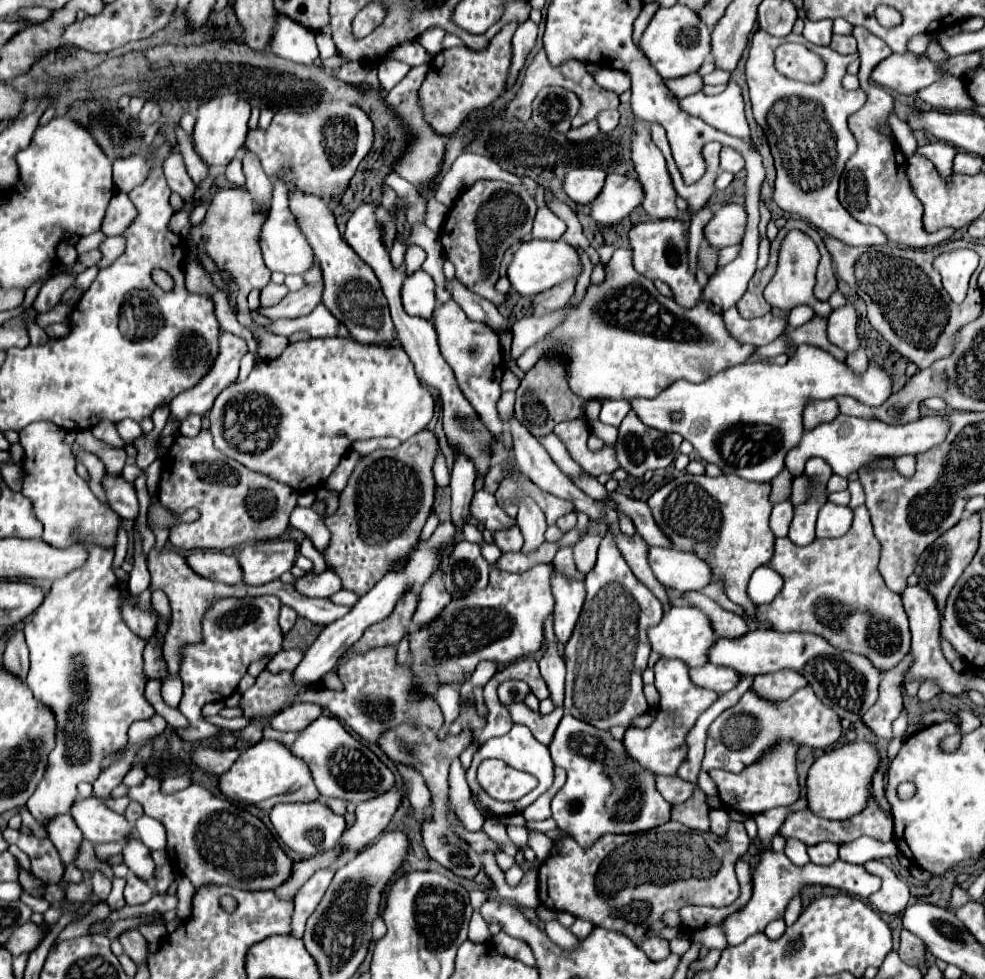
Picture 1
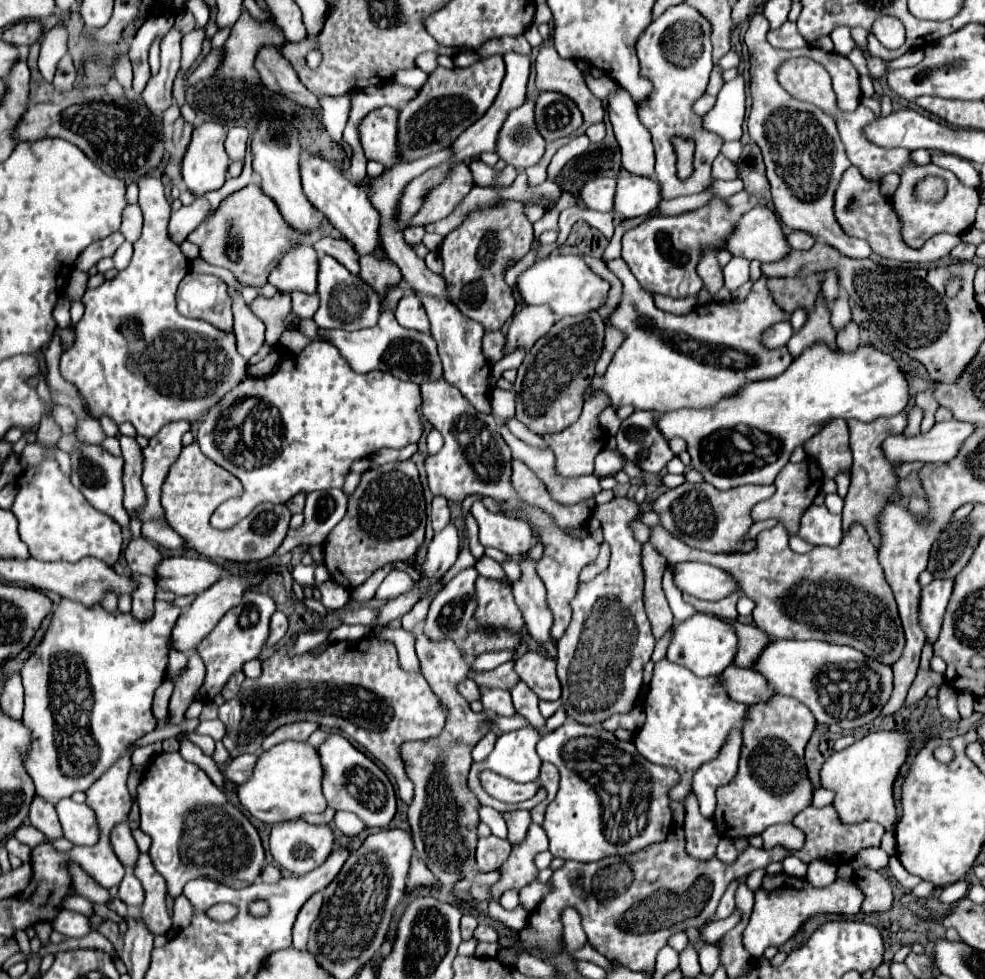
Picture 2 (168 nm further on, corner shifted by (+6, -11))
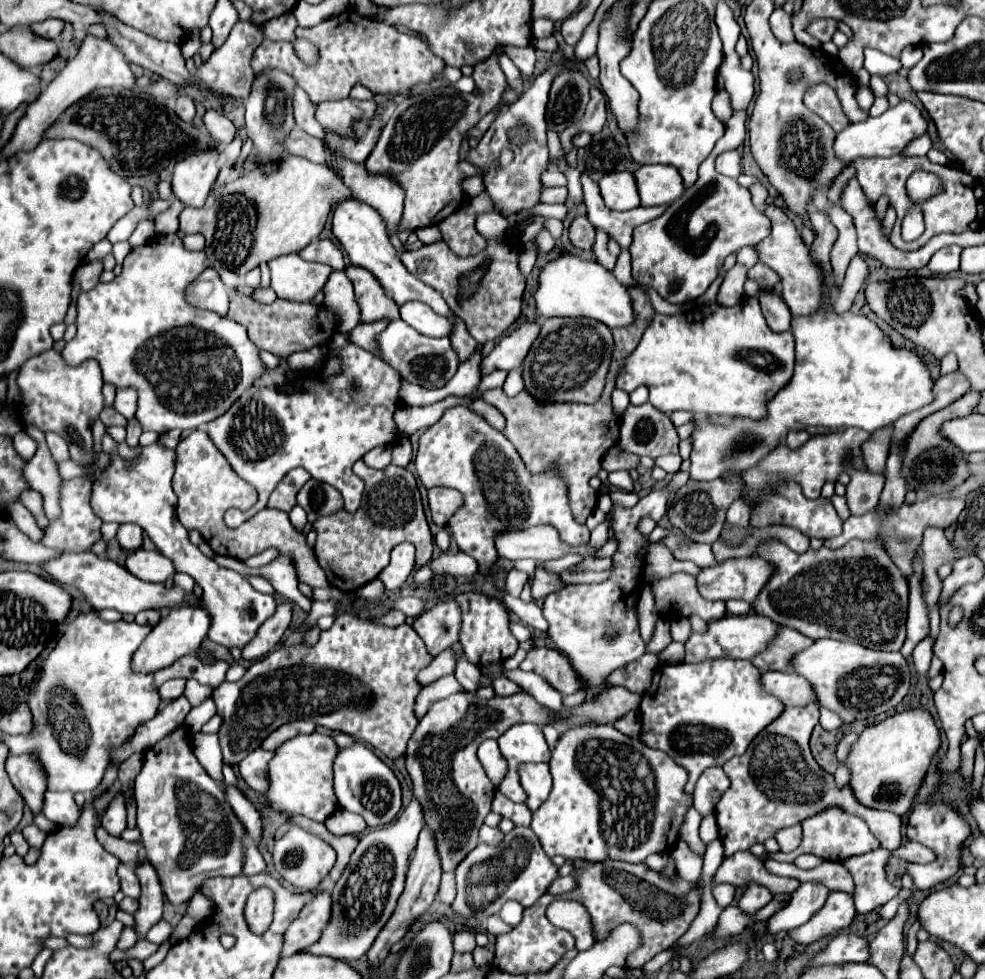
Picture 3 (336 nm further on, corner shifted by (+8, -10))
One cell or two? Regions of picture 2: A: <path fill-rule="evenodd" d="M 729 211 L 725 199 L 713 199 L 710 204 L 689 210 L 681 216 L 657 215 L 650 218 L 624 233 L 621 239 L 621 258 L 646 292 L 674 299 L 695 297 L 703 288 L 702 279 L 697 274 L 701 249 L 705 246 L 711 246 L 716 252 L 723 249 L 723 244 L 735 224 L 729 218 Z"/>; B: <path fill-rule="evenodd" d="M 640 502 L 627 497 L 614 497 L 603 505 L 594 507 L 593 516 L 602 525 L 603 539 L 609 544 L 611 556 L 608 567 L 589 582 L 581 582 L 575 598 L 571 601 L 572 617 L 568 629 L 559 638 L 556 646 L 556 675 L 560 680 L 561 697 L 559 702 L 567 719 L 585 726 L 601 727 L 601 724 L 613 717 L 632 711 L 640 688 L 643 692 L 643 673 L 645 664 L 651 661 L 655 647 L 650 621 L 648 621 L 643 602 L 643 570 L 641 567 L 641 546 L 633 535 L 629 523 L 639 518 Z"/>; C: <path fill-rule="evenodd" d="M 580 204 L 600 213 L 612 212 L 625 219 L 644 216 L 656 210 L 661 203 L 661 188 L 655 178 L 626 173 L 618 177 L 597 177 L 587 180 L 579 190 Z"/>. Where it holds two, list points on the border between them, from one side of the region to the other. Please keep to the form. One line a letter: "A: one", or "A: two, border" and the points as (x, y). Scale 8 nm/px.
A: one
B: one
C: two, border (617, 177), (612, 199), (612, 211)

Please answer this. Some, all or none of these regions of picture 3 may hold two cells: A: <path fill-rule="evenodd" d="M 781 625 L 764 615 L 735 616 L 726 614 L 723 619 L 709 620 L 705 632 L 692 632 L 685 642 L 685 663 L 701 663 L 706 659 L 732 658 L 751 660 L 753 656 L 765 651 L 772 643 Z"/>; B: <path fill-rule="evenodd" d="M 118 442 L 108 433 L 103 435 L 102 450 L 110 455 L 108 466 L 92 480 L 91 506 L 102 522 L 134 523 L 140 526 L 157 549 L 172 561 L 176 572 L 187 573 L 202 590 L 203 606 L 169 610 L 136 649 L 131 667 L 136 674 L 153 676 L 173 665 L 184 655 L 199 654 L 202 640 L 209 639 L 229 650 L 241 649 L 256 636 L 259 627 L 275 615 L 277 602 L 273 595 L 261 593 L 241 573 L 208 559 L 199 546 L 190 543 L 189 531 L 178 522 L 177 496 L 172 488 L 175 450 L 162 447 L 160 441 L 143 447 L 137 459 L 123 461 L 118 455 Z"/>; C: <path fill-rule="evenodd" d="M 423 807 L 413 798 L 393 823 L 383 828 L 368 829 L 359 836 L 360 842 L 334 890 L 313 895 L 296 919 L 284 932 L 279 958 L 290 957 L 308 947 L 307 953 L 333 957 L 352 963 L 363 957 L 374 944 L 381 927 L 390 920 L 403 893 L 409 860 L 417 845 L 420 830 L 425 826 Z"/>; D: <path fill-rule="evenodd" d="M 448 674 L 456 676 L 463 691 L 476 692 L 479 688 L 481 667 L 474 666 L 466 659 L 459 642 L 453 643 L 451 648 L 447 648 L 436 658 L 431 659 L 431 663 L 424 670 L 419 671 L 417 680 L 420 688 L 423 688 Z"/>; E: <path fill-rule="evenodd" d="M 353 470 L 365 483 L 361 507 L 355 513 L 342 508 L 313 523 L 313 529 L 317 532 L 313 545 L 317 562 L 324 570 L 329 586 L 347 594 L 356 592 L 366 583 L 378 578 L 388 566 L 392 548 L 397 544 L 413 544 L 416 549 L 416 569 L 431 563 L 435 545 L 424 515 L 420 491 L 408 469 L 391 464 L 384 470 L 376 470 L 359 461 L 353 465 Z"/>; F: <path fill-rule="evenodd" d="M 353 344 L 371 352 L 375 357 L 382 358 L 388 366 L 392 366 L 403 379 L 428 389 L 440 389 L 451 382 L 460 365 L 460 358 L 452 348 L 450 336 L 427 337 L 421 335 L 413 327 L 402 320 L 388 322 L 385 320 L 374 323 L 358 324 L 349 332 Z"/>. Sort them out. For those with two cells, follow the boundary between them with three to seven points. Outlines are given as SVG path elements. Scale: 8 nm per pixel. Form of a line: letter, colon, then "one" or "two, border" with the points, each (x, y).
A: one
B: two, border (203, 605), (210, 620), (208, 635)
C: two, border (331, 892), (331, 917), (320, 933), (319, 938), (308, 947)
D: two, border (450, 649), (454, 652), (455, 658), (453, 673)
E: one
F: two, border (389, 322), (377, 336), (377, 345), (380, 349), (381, 357)

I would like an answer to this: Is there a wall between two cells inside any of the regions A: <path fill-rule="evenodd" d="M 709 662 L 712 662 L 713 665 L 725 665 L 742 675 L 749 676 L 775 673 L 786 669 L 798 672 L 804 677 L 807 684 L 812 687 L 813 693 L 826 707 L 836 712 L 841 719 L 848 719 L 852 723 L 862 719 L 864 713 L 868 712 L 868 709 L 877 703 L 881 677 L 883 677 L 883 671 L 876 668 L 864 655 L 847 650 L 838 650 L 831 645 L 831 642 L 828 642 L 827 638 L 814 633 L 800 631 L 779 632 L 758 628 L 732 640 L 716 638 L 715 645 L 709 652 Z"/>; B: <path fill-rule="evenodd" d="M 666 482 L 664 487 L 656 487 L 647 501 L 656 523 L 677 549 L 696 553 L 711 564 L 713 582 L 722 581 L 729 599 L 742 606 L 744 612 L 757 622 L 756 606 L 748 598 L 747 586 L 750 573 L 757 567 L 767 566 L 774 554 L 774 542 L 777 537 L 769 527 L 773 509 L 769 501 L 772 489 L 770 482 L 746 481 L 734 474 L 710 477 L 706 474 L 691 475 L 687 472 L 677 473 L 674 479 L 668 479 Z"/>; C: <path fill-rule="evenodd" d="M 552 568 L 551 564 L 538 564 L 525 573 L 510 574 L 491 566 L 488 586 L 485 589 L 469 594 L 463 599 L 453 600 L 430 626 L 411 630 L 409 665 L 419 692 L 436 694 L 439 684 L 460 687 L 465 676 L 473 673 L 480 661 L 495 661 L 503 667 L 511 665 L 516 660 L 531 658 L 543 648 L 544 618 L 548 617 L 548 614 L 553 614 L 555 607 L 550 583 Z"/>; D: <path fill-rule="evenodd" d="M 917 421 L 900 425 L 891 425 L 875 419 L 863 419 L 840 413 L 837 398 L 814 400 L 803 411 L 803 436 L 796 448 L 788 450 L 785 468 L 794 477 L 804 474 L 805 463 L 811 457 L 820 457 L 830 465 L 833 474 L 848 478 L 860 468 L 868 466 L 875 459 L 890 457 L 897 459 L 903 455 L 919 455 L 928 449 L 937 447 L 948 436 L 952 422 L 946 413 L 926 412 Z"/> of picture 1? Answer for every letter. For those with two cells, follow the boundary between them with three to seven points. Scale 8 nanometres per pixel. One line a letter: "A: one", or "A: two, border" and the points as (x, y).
A: one
B: one
C: one
D: two, border (840, 413), (834, 420), (829, 420), (825, 423), (817, 424), (811, 429), (803, 430)

